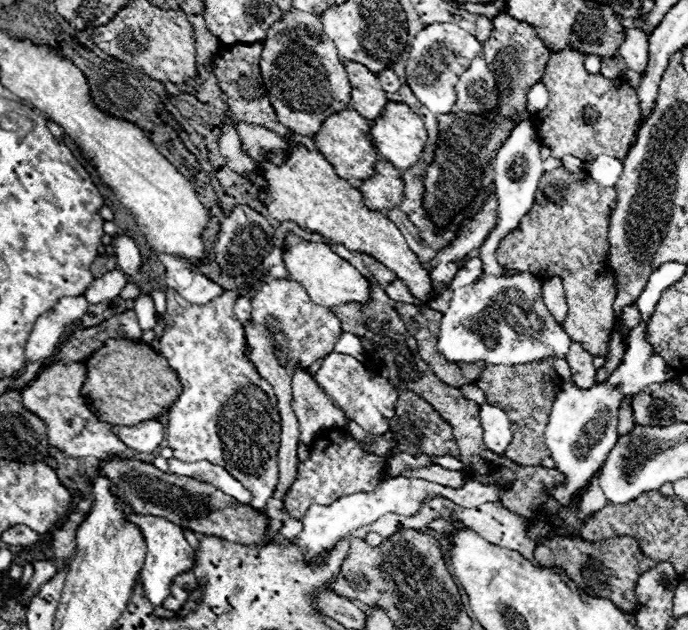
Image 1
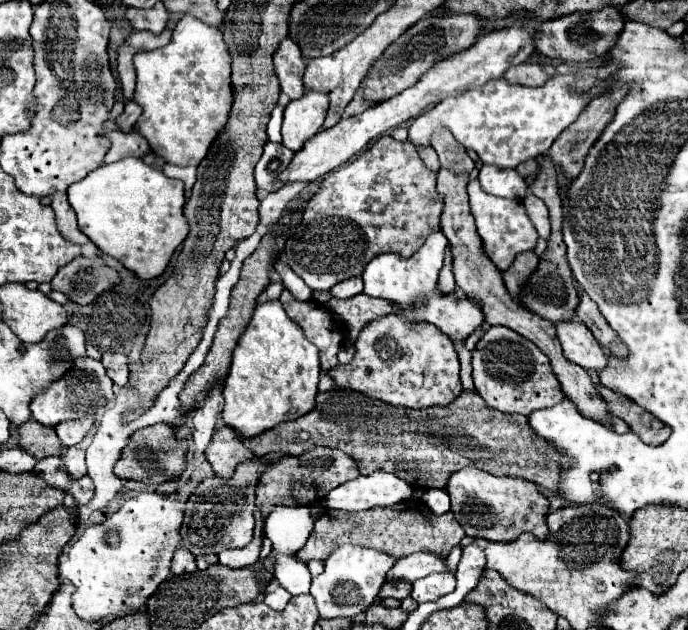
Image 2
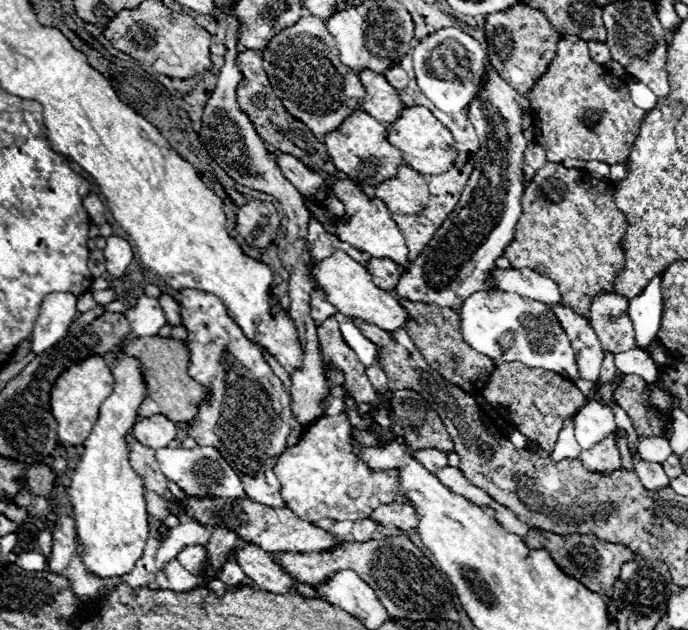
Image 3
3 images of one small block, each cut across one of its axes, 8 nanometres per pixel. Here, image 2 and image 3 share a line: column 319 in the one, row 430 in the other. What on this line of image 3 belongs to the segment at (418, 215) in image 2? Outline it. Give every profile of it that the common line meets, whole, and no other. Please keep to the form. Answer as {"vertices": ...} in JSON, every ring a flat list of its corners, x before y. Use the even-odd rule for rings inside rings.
{"vertices":[[184,290,178,302,182,324,190,332,184,340,190,348,188,374,210,390,188,436,200,446,216,446,238,474,246,474,240,478,250,500,284,508,286,502,280,496,280,482,272,474,272,468,278,454,284,452,290,434,290,420,294,416,288,402,290,396,270,370,260,348,242,334,218,296]]}

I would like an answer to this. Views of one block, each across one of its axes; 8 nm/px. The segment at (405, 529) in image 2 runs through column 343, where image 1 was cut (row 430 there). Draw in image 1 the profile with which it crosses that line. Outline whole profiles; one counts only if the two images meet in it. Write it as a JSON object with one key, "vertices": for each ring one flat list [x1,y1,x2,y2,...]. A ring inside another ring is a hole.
{"vertices":[[540,360,534,364,516,364,516,366,492,366,492,364,488,364,484,368,480,380,476,382,476,386,482,388,486,394,486,400,490,404,502,408,506,412,506,416,510,418,510,422,516,426,516,428,512,428,514,438,512,438,510,446,506,448,506,456,510,460,514,460,516,464,522,464,522,466,536,466,544,458,550,456,550,450,544,444,544,428,548,424,548,416,550,416,550,408,554,404,554,398,558,396,558,392,562,388,562,378,556,374,552,360]]}

